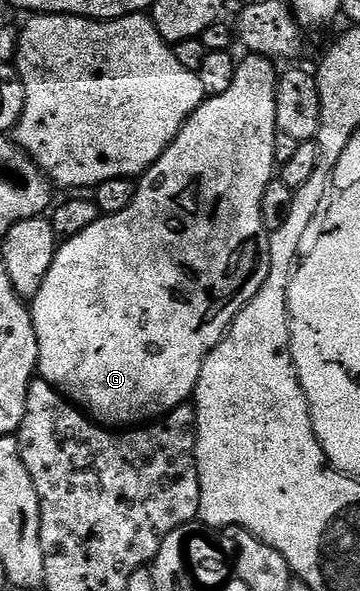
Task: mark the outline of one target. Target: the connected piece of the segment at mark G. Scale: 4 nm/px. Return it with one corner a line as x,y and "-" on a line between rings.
246,54
237,65
235,81
231,81
231,89
227,93
219,93
206,98
195,113
179,129
175,141
151,165
137,183
135,201
123,213
106,215
83,229
75,237
64,240
58,246
57,256
53,259
51,269
47,269
47,277
43,277
43,285
39,293
31,301
33,324
39,341
39,361
37,370
40,378
49,382
62,392
70,403
88,413
98,424
109,429
133,429
138,425
148,424
169,414
176,407
184,407
192,400
197,389
199,373
203,369
203,361
215,349
233,323
233,318
241,312
263,289
263,281
269,276
271,257
269,256
270,232
263,225
263,189
275,178
275,141
278,133
275,121
275,93
279,71
274,60
265,59
261,55

